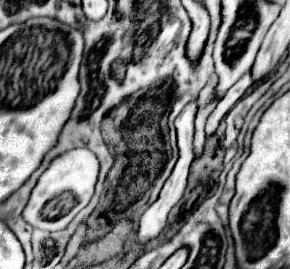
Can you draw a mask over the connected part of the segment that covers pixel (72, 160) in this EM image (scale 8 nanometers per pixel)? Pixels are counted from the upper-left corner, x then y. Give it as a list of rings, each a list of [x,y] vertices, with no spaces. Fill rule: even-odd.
[[[74,148],[74,150],[68,150],[68,152],[60,154],[60,156],[56,156],[56,158],[50,162],[50,166],[44,170],[44,174],[38,178],[38,184],[34,186],[34,190],[32,190],[32,194],[30,194],[30,200],[28,200],[28,204],[26,204],[26,208],[24,208],[24,212],[22,212],[22,218],[24,218],[30,226],[34,226],[34,228],[38,228],[38,230],[46,230],[46,232],[64,230],[64,228],[72,222],[72,218],[90,202],[90,198],[92,198],[92,194],[94,194],[96,178],[98,178],[98,158],[96,158],[90,150],[86,150],[86,148]],[[64,192],[72,194],[74,206],[68,206],[68,208],[60,210],[60,214],[58,214],[56,218],[44,216],[46,204],[48,204],[50,200],[58,198],[58,196],[64,194]]]

